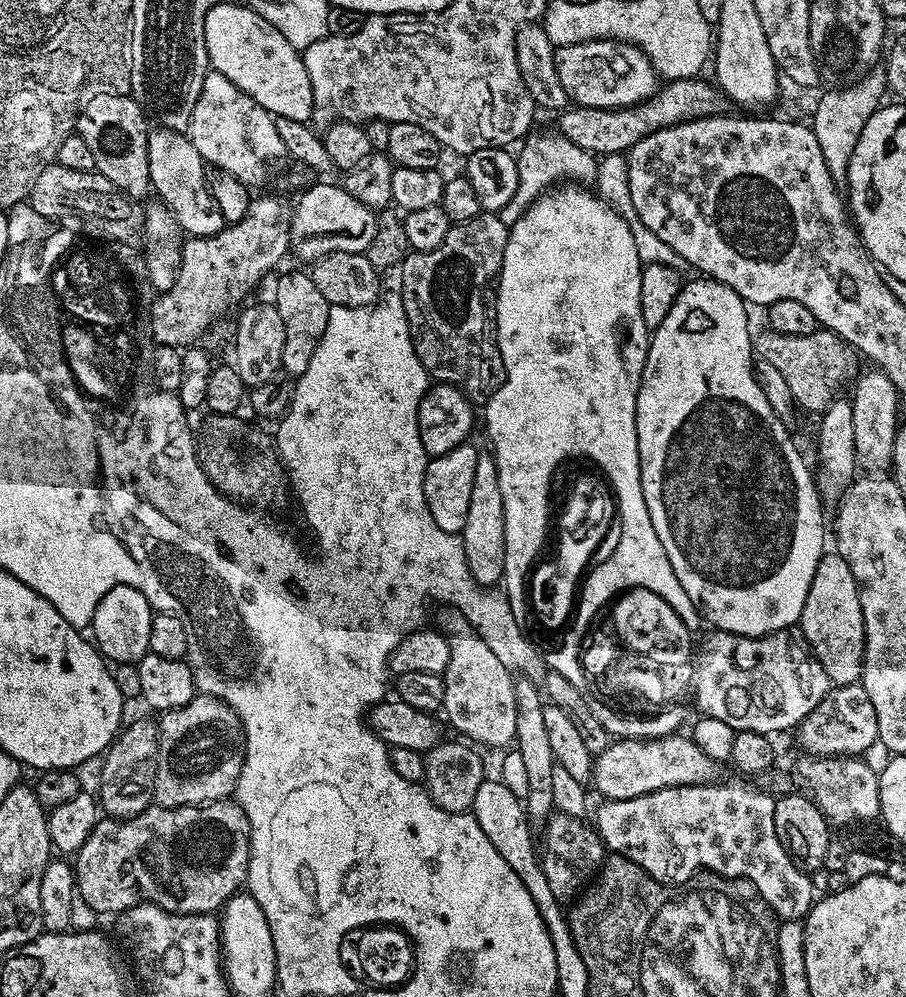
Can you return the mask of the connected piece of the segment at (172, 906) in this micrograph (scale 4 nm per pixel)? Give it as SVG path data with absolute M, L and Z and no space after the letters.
M218 798L212 804L200 804L195 808L161 808L153 806L137 816L131 816L129 820L119 818L97 819L90 838L81 846L80 851L74 856L74 871L76 873L76 891L79 899L85 900L97 912L113 912L119 914L128 908L139 904L156 904L167 912L179 912L182 916L202 916L205 914L216 914L228 903L231 896L237 895L245 887L248 879L248 859L250 858L250 828L246 814L241 810L239 804L228 798Z

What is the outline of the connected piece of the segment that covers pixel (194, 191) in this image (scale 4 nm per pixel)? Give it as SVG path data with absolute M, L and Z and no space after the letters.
M156 126L148 134L148 177L159 199L172 212L180 227L191 237L214 236L226 226L219 207L206 184L207 167L198 164L200 155L194 142L183 132Z

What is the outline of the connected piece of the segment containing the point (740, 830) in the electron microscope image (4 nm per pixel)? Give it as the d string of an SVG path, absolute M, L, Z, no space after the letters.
M709 782L707 784L682 784L680 786L674 786L673 788L663 788L662 790L654 790L650 794L642 794L638 798L626 798L625 800L604 800L603 803L601 803L601 808L597 810L596 812L596 820L594 819L594 827L597 832L600 834L601 840L604 842L605 849L609 853L616 853L618 855L624 855L626 858L630 860L630 862L636 863L638 866L642 868L642 870L645 871L646 874L654 877L656 880L660 881L661 884L667 885L667 886L674 886L674 884L680 884L683 882L683 880L686 880L685 882L691 881L693 877L692 875L695 874L696 871L699 870L699 868L709 868L710 871L714 872L713 874L719 874L721 877L738 877L741 876L742 878L749 879L750 882L754 882L754 885L757 887L758 894L760 898L768 905L769 908L772 908L773 911L776 913L777 917L781 921L786 920L800 920L801 918L807 916L809 910L812 908L814 903L814 895L812 896L812 880L813 877L809 875L807 872L803 872L802 869L800 869L796 863L790 858L790 854L786 851L786 849L782 846L782 842L778 838L778 834L774 830L774 806L776 805L776 800L773 799L773 797L768 797L766 793L763 792L760 788L755 788L755 783L752 782L746 782L750 784L720 784L721 782Z

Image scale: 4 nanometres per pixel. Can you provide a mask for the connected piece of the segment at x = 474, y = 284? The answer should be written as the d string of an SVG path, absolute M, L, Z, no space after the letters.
M481 212L477 218L472 218L470 222L452 224L449 232L446 234L445 241L437 249L430 250L429 252L409 251L408 256L403 260L398 269L398 275L400 275L398 291L404 297L404 309L406 310L406 318L410 326L410 338L412 339L414 350L422 362L422 366L433 381L451 382L460 387L467 394L468 399L472 401L473 405L476 406L487 404L491 396L504 384L504 364L500 360L500 347L496 344L496 318L494 315L496 288L494 285L497 283L500 268L504 264L509 231L509 227L501 221L497 213Z

